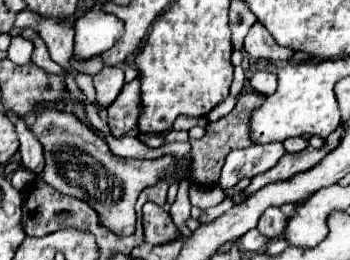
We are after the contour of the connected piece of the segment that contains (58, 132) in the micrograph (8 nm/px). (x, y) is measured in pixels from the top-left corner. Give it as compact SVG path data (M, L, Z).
M35 105L31 133L39 139L45 151L43 179L61 193L87 201L101 217L101 221L117 235L131 235L135 231L135 201L137 195L157 183L157 179L169 175L175 177L177 161L171 155L159 159L123 159L117 157L103 137L81 123L73 113L47 109Z

